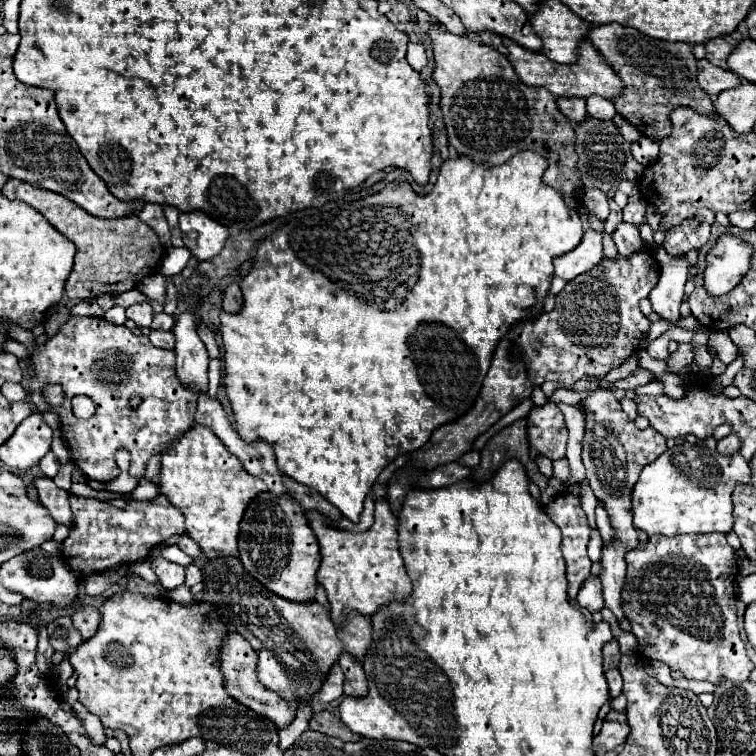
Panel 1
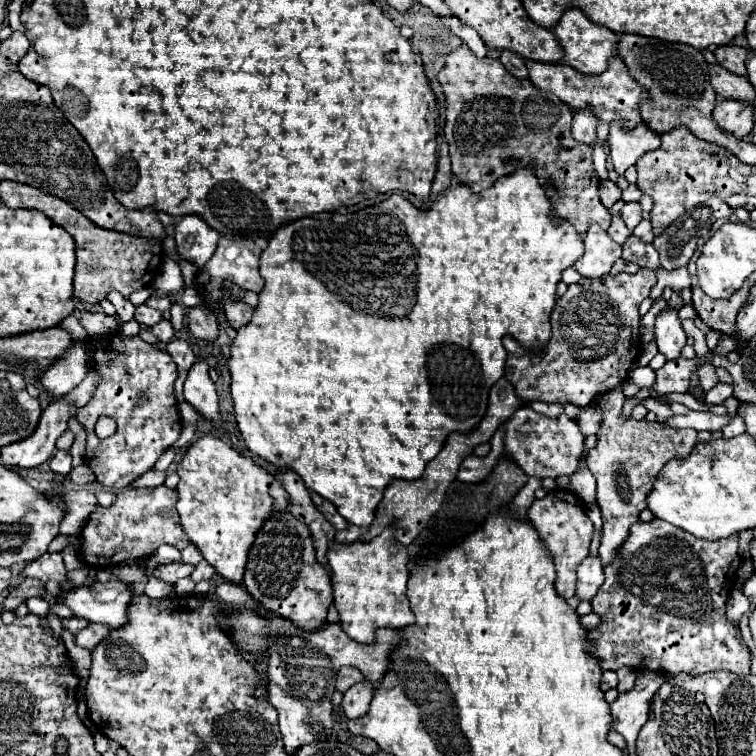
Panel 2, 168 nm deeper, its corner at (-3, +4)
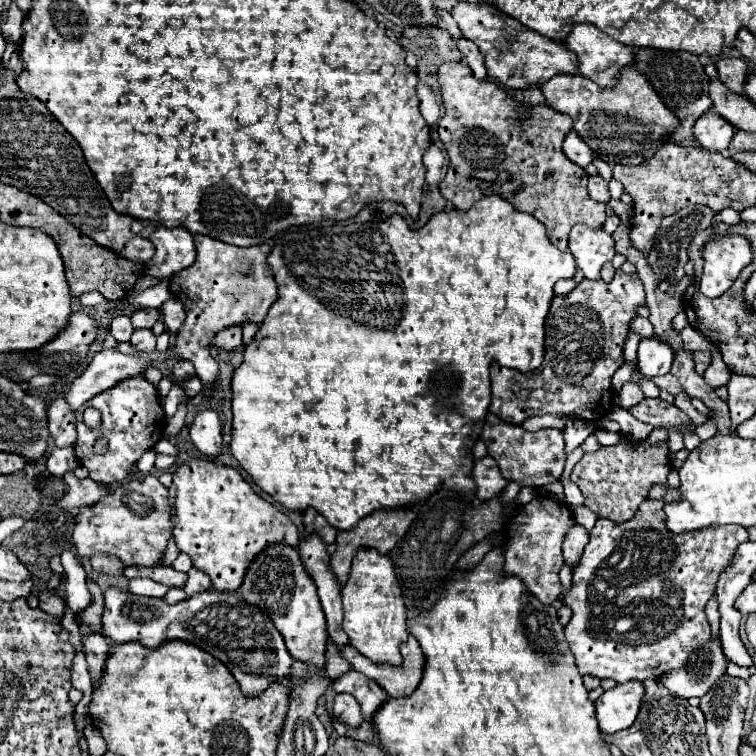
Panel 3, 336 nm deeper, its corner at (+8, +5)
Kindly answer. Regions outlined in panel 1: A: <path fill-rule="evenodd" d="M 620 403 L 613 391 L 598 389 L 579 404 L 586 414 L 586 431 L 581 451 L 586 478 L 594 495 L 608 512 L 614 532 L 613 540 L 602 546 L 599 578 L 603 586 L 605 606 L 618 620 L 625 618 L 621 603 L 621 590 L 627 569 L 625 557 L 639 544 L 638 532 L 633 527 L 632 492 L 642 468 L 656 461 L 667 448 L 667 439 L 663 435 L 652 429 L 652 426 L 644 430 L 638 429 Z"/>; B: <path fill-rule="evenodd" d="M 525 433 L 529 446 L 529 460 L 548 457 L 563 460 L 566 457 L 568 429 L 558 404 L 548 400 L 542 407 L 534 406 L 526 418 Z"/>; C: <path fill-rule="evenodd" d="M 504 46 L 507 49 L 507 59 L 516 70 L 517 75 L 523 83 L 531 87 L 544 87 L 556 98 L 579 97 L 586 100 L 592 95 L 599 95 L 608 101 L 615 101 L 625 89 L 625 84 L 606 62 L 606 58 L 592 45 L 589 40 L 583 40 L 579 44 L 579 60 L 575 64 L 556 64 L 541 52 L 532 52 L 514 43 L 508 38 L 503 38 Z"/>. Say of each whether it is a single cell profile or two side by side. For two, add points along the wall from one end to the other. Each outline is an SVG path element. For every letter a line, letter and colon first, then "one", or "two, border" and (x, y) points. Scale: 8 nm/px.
A: one
B: one
C: one

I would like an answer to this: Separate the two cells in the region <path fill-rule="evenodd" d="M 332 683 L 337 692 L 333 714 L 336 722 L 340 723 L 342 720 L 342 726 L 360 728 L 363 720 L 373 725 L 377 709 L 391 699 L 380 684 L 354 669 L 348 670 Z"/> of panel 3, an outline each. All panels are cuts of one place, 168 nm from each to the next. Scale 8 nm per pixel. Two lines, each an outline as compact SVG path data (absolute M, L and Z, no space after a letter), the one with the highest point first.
M354 669L348 670L332 683L337 693L347 693L356 698L363 711L363 720L370 725L373 725L377 709L380 709L385 701L391 699L380 684Z
M336 693L334 698L333 714L336 722L342 726L348 725L352 728L360 728L363 722L363 711L354 696L347 693Z

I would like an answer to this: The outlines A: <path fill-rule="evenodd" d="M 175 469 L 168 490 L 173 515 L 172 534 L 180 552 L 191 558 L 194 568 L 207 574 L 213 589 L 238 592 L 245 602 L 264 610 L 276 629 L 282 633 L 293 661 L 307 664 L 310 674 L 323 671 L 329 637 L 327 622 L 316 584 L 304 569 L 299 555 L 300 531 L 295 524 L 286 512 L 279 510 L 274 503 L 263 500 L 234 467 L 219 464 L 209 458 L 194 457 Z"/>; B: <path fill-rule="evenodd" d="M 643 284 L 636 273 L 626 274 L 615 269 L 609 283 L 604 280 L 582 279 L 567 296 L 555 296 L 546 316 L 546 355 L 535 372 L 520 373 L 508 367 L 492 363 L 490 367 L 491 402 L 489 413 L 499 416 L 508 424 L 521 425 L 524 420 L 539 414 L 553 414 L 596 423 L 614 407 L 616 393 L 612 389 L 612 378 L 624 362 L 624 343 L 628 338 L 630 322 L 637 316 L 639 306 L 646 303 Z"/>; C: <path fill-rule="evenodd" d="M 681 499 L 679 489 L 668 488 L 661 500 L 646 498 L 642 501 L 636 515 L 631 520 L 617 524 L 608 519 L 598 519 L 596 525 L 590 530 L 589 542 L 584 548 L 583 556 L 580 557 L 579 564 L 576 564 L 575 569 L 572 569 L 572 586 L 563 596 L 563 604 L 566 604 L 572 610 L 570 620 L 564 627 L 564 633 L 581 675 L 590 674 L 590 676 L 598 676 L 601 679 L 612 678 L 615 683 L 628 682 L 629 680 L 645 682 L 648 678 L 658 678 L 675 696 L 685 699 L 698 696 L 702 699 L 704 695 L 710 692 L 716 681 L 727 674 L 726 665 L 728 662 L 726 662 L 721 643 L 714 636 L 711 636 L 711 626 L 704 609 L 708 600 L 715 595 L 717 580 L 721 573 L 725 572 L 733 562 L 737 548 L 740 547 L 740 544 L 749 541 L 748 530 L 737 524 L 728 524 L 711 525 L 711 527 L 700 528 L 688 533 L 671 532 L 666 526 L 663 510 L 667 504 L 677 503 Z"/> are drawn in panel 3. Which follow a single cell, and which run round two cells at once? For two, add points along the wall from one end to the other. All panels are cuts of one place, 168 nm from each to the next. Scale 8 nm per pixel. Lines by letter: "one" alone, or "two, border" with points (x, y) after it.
A: two, border (297, 548), (283, 543), (270, 544), (248, 565), (238, 591)
B: one
C: two, border (711, 636), (708, 641), (698, 646), (689, 655), (684, 666), (666, 672), (659, 679)

